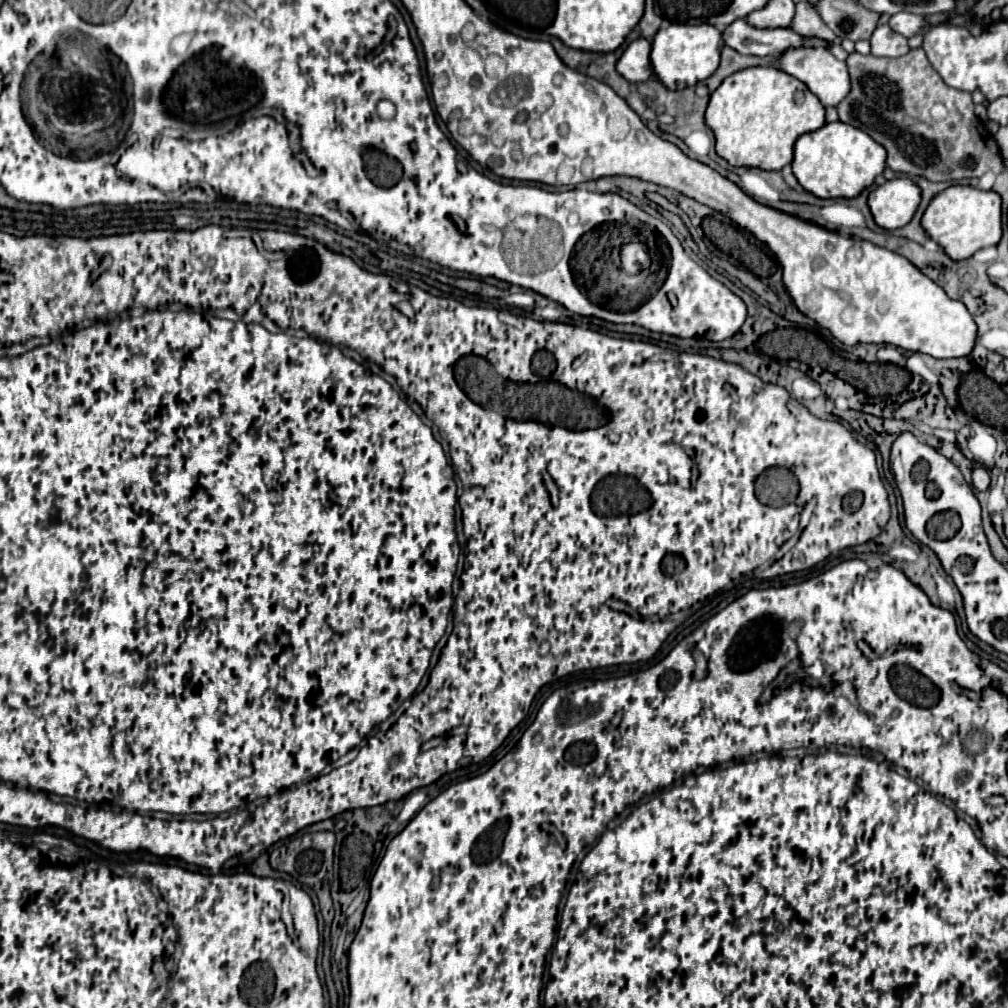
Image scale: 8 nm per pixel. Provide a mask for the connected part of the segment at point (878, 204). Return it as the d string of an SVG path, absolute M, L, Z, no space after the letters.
M894 178L868 196L874 222L884 230L906 226L920 204L920 188L908 178Z

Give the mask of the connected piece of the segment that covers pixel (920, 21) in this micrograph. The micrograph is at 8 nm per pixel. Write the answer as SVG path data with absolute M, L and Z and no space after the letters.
M898 12L898 14L890 16L888 26L890 26L894 32L898 32L898 34L902 34L902 36L906 36L906 38L912 38L914 34L920 34L920 32L922 32L922 28L926 26L926 20L924 20L922 16L918 16L918 14Z

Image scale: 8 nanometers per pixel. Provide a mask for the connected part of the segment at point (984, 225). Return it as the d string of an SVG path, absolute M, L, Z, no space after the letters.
M950 186L932 198L922 216L922 228L934 242L944 248L952 260L966 260L976 250L998 244L1002 236L1000 196L992 190L984 192L972 186Z

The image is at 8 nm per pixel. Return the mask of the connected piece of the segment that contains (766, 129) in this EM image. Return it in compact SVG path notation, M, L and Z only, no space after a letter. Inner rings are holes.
M752 66L734 72L718 86L706 108L706 124L714 132L716 152L732 166L782 170L792 162L794 140L824 126L824 106L796 78L776 66ZM796 96L802 96L798 100Z

